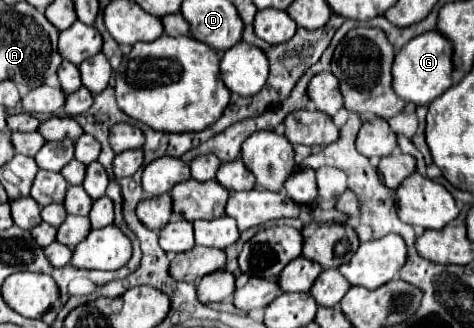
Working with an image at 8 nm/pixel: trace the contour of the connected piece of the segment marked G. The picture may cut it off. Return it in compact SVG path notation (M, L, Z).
M432 30L428 34L422 34L408 42L394 58L392 76L394 76L394 92L404 98L406 102L414 102L416 106L428 104L440 94L444 94L454 82L452 82L452 46L450 40L444 38L442 32Z

